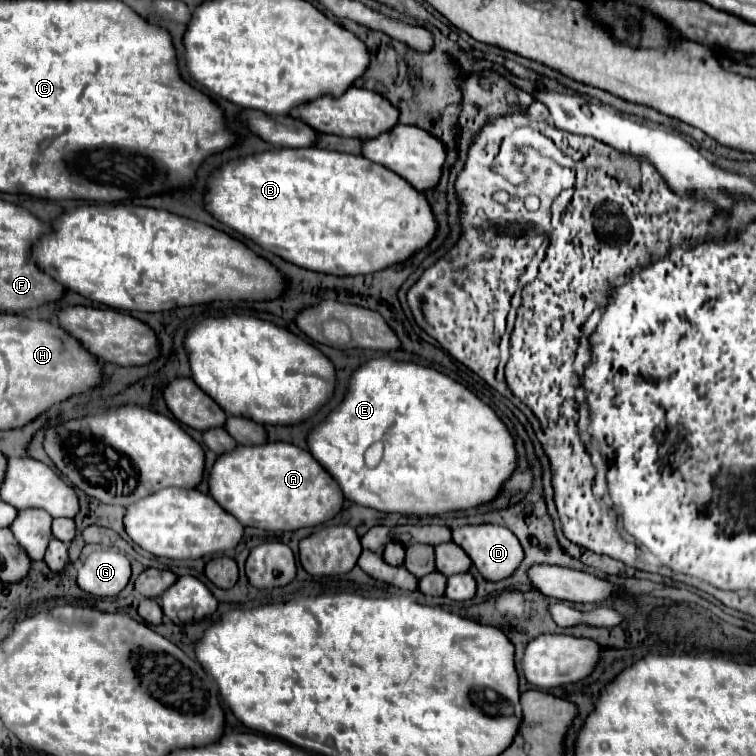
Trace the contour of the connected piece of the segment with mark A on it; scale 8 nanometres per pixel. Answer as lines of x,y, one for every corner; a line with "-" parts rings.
266,442
260,446
238,444
232,452
220,454
208,476
208,492
240,524
262,528
268,532
288,532
322,524
330,520
336,512
340,512
344,502
336,480
326,470
322,470
322,466
312,458
312,454
286,442

